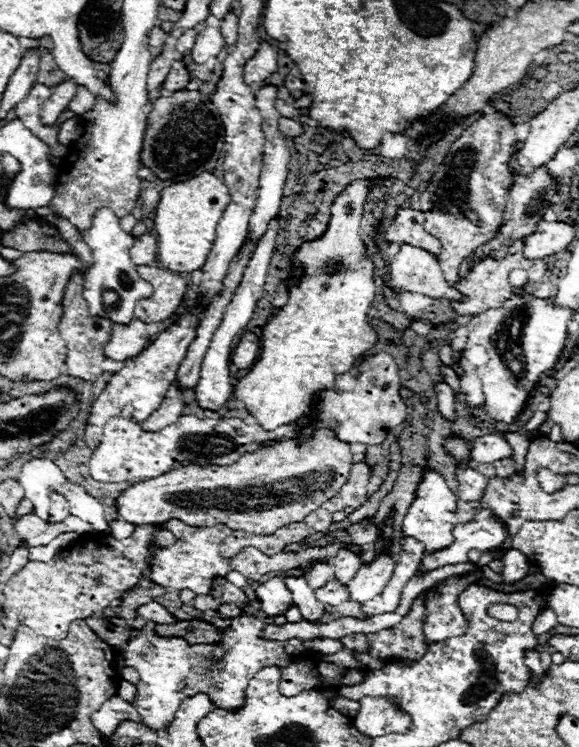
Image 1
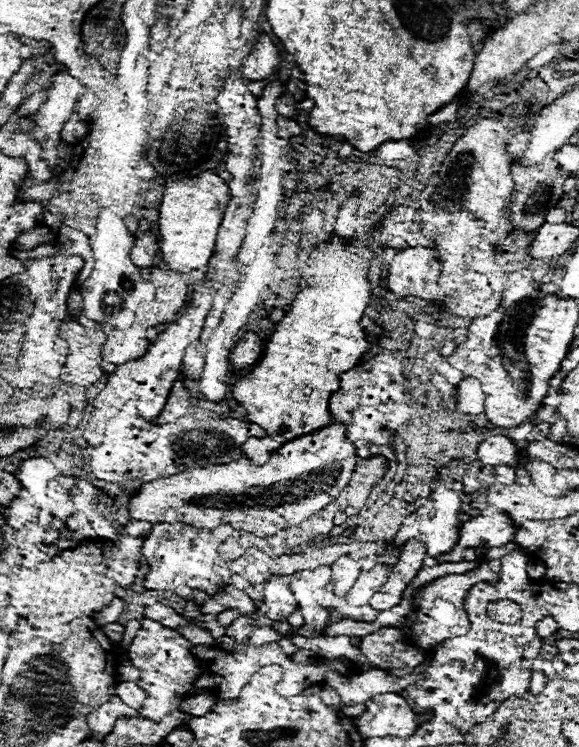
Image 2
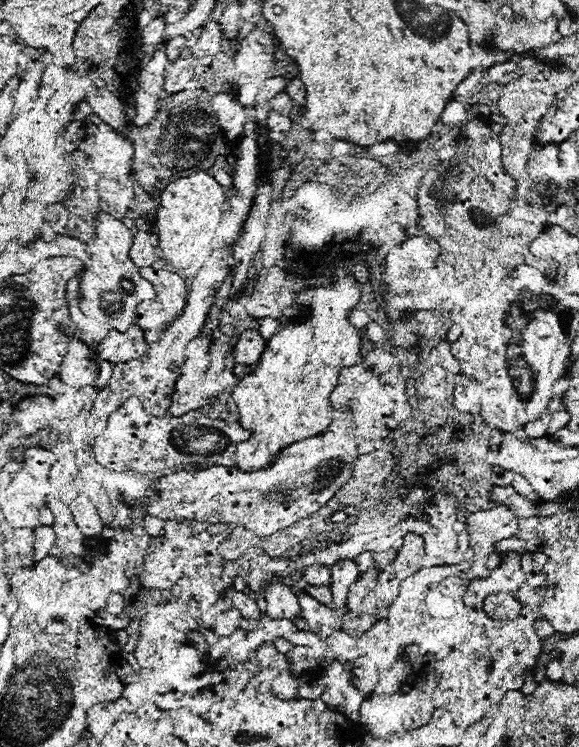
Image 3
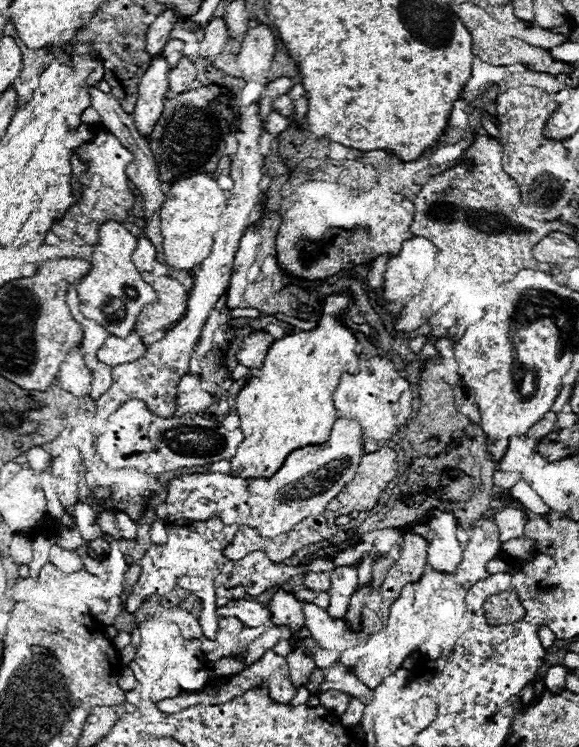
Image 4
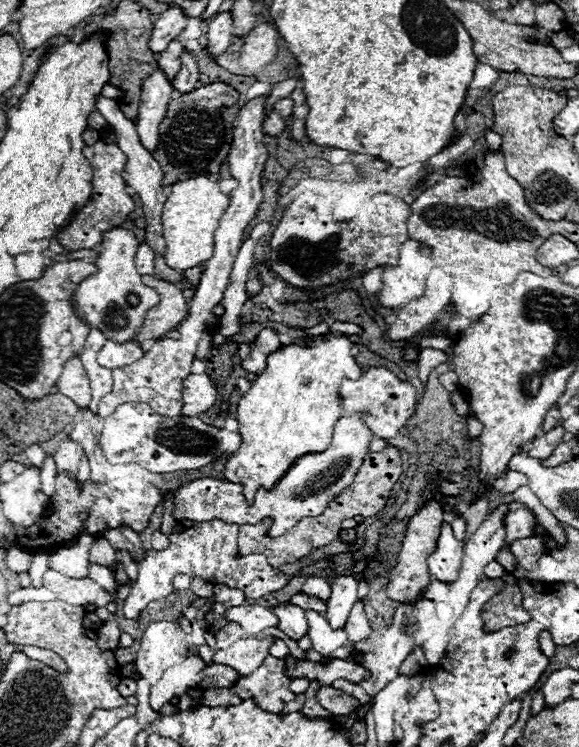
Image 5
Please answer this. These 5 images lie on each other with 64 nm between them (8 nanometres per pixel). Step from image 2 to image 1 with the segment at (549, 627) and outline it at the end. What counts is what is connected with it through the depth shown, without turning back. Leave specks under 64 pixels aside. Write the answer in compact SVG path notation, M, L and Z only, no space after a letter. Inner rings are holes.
M544 606L544 608L540 610L540 614L536 616L532 630L534 630L534 634L544 634L544 632L552 630L556 624L558 624L558 618L556 618L556 614L552 612L552 608Z

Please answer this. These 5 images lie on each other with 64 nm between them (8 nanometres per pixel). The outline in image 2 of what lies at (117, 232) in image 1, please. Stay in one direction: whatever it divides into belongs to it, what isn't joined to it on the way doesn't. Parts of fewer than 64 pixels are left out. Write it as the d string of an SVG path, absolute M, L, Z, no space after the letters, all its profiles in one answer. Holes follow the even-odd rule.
M98 210L94 228L96 228L96 234L88 238L90 250L94 256L94 268L92 268L92 274L80 286L82 310L92 320L106 322L108 326L124 330L134 322L134 308L142 300L152 300L156 294L156 288L138 272L138 266L130 260L128 250L134 242L134 232L126 228L120 216L112 214L112 210ZM110 292L116 294L116 298L106 298L106 294Z

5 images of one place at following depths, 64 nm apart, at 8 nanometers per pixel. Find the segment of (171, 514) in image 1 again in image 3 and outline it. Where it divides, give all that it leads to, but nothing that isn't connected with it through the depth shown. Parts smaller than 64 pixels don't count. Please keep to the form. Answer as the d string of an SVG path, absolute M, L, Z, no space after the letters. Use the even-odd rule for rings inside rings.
M336 418L324 434L288 446L276 456L276 462L264 470L240 472L236 466L212 466L194 474L178 472L160 478L144 510L148 516L164 522L224 522L244 526L256 536L270 536L322 510L352 478L356 458L358 444L354 440L352 422Z

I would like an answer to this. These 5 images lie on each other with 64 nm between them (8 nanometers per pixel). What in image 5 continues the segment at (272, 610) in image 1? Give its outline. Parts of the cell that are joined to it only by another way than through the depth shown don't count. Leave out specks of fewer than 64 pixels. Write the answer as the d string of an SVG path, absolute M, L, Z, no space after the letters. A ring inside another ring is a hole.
M284 602L274 606L272 610L278 616L278 628L292 640L300 640L308 632L308 622L300 606L294 606L292 602Z

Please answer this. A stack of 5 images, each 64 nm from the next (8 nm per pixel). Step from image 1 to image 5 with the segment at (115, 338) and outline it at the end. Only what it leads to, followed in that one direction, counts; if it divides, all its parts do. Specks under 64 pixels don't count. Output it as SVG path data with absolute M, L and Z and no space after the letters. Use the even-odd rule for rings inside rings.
M106 340L104 346L98 352L98 364L104 368L120 368L126 364L134 364L144 356L144 350L138 346L136 340L128 340L122 344L116 344L112 340Z

